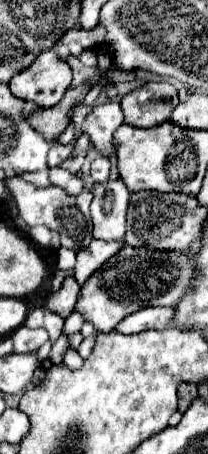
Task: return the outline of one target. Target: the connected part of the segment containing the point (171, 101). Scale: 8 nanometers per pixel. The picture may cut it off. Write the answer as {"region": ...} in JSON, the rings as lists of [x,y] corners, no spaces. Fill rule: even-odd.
{"region":[[[149,81],[143,87],[125,95],[121,99],[121,109],[125,113],[125,123],[129,123],[129,125],[133,125],[133,127],[157,127],[169,119],[169,113],[177,107],[177,103],[179,103],[179,97],[177,97],[175,87],[171,87],[169,83],[163,83],[163,81],[161,83]]]}

